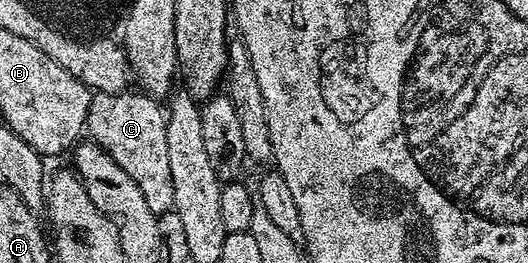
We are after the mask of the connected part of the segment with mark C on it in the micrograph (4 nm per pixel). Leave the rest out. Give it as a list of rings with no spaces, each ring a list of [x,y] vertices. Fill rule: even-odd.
[[[93,93],[88,109],[86,134],[108,153],[126,176],[138,184],[150,212],[157,216],[174,207],[174,180],[170,176],[170,160],[166,149],[166,110],[151,94]]]

